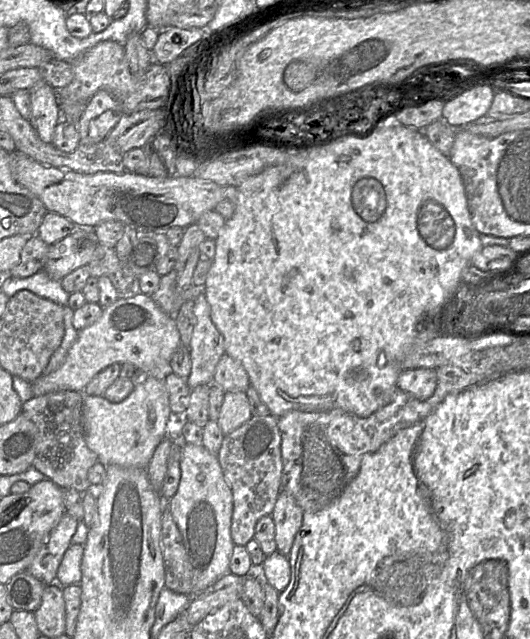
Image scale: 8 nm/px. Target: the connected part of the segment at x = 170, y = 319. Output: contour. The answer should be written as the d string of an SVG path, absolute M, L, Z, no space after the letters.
M139 293L131 298L118 299L103 308L95 323L78 332L63 364L34 380L32 392L34 397L57 391L82 392L95 375L114 363L130 363L140 375L164 380L173 372L170 360L180 345L174 315L164 312L151 296Z

